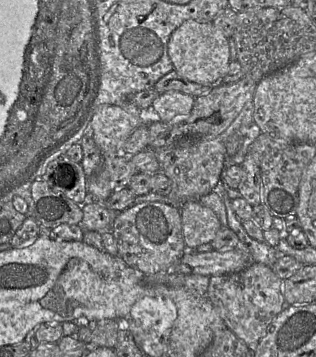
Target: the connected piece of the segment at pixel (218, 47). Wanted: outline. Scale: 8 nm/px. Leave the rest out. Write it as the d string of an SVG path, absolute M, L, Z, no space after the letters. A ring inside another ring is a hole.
M186 20L177 27L168 41L168 55L175 70L183 78L201 85L216 87L228 73L230 52L228 39L212 22Z

